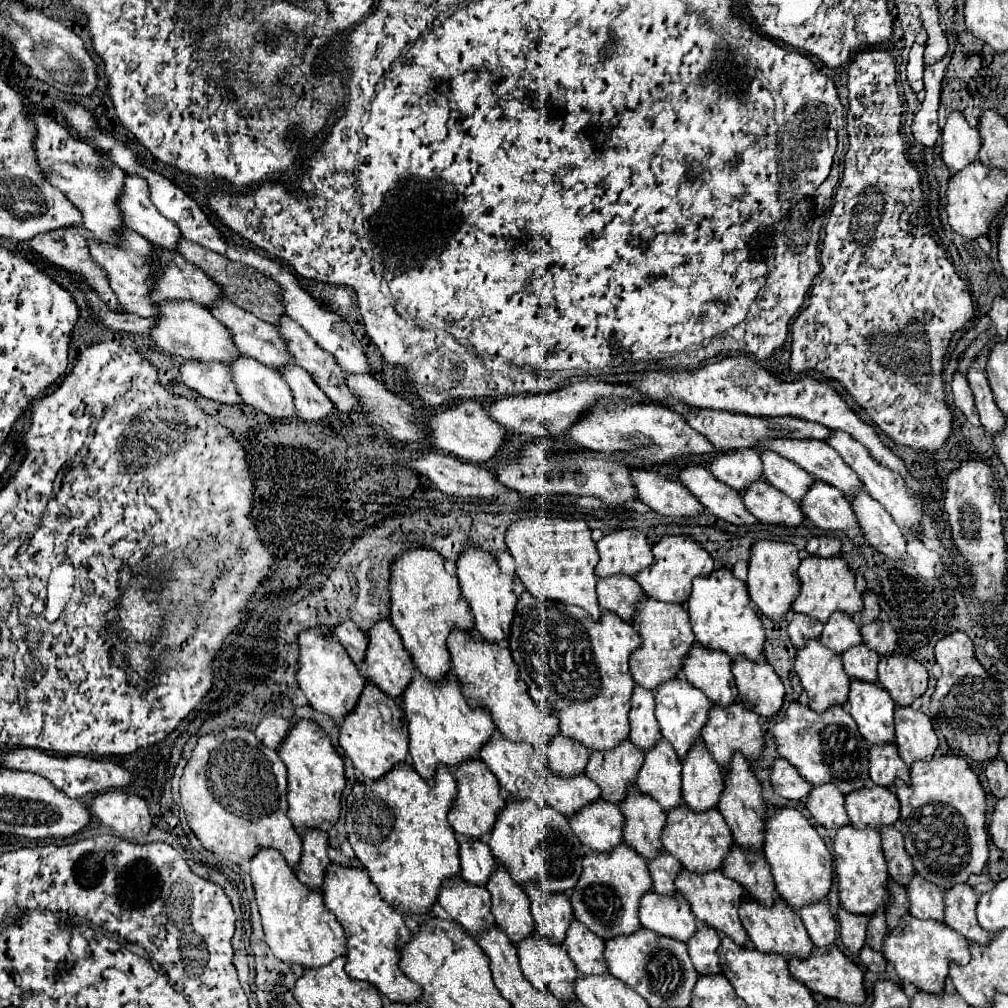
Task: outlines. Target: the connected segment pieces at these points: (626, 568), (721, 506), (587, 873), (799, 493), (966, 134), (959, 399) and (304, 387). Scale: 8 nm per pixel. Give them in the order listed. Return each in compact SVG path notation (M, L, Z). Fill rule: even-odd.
M625 529L605 535L597 543L599 563L595 567L597 577L627 575L637 577L653 563L651 545L641 531Z
M685 465L679 473L679 479L711 515L739 527L759 523L759 519L753 517L743 505L741 495L735 489L729 489L729 485L717 481L703 465Z
M621 845L621 849L613 849L613 853L589 853L585 857L581 881L577 889L573 889L569 901L575 913L575 919L587 925L603 941L613 939L617 935L631 935L639 931L643 925L639 921L639 905L645 893L653 891L653 879L649 875L647 861L631 849L629 845Z
M775 451L761 453L761 461L763 461L763 473L767 483L789 495L793 501L801 501L815 481L799 465L777 455Z
M955 111L947 117L941 131L941 139L943 139L941 157L953 173L965 169L967 165L979 159L981 137L973 127L969 127L967 119L961 113Z
M955 373L953 379L953 397L955 397L955 405L963 411L963 415L967 417L969 423L973 423L975 427L979 427L979 417L977 417L977 409L975 409L975 401L973 401L973 393L971 387L967 383L967 377L961 373Z
M295 363L281 373L285 381L289 381L289 387L293 389L293 397L297 401L297 415L305 421L319 421L327 419L335 413L333 401L311 381L311 375L297 367Z

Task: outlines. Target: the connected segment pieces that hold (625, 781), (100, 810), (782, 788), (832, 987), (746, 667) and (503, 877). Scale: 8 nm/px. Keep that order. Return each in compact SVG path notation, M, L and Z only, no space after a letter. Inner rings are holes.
M623 741L609 753L591 753L585 775L601 787L601 797L619 805L625 801L629 785L635 785L645 753L633 747L631 741Z
M107 791L93 799L91 815L125 839L145 837L153 825L147 803L123 791Z
M775 759L773 771L771 771L771 783L773 791L789 801L805 801L811 793L813 785L809 785L793 765L785 759Z
M815 947L813 957L809 957L809 961L789 961L789 971L807 989L811 989L813 993L825 995L829 999L839 999L843 1003L855 1003L855 1005L861 1005L867 999L867 993L863 987L863 971L855 967L855 963L849 957L845 957L837 947L833 949Z
M737 657L733 661L733 675L739 689L739 701L761 717L775 717L783 707L785 689L773 667L765 661L749 661Z
M497 867L493 881L489 881L487 891L491 893L491 913L501 931L507 933L511 943L521 943L531 933L535 933L535 921L529 911L527 893L509 881L509 873Z

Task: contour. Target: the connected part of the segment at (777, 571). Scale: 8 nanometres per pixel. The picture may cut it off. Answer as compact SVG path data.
M761 539L751 547L751 561L749 561L749 577L747 577L747 589L749 597L771 621L779 623L789 613L793 601L799 593L799 579L797 579L797 567L799 567L799 555L797 547L791 543L775 543Z

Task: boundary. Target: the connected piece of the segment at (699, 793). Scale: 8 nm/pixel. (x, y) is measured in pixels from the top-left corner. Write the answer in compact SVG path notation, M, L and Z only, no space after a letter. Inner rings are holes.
M697 743L683 761L683 803L697 813L717 809L723 787L721 769L709 757L705 743Z

